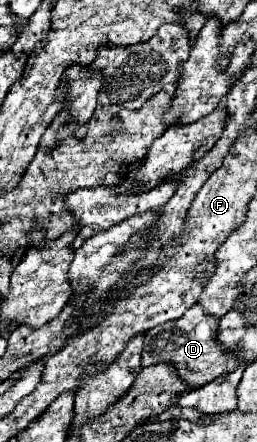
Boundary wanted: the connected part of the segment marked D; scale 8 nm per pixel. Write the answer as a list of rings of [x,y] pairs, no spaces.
[[[196,303],[178,321],[168,321],[150,329],[150,351],[142,351],[142,367],[156,363],[174,363],[178,367],[178,373],[182,373],[182,379],[192,387],[206,385],[224,373],[232,373],[240,365],[238,355],[230,353],[230,349],[222,349],[216,335],[218,319],[210,317],[202,305]]]

